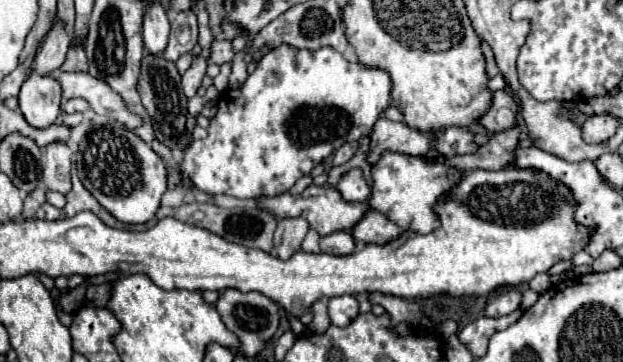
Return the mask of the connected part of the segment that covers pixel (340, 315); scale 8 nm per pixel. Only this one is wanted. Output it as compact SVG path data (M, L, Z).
M340 295L328 301L330 321L338 327L348 327L358 317L358 301L354 295Z

